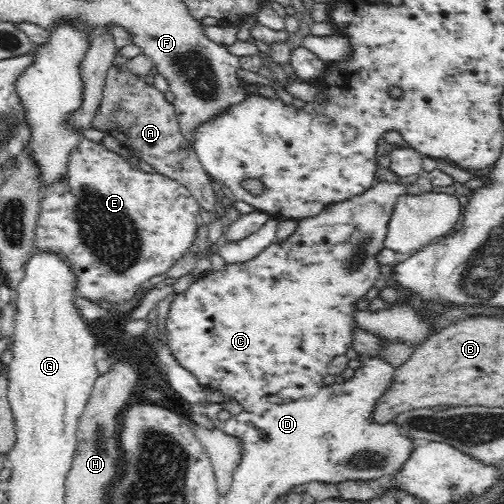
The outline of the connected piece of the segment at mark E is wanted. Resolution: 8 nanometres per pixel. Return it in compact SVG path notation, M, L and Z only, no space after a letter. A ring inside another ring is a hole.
M80 135L75 142L75 147L67 152L67 163L65 164L65 175L61 179L54 179L49 183L41 183L38 189L37 213L35 214L34 232L31 237L31 250L34 254L47 252L57 256L71 272L73 276L73 288L75 293L93 303L106 300L110 304L120 304L130 300L136 294L140 285L150 278L167 272L192 246L196 238L200 222L200 206L197 200L190 194L189 190L176 180L157 172L148 172L138 166L134 166L128 156L124 157L108 150L103 143L90 140L85 135Z

